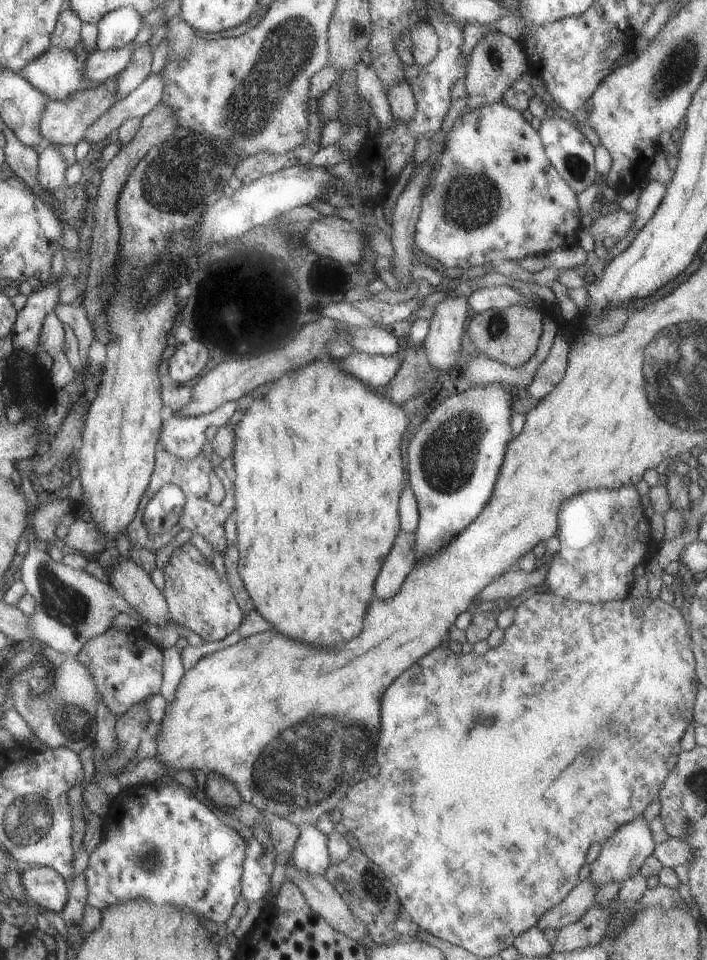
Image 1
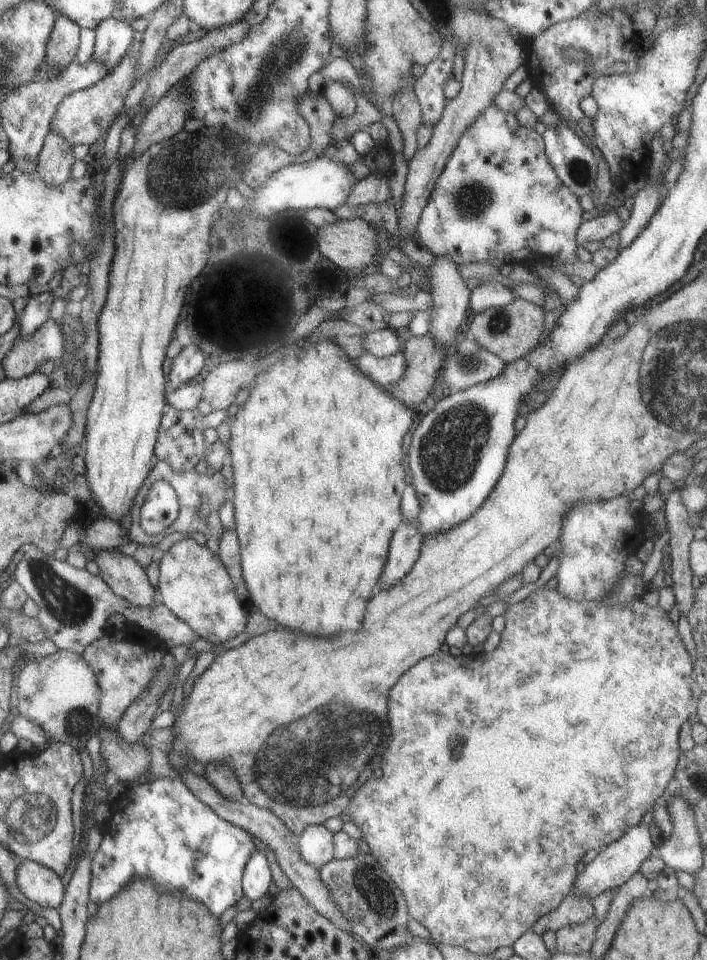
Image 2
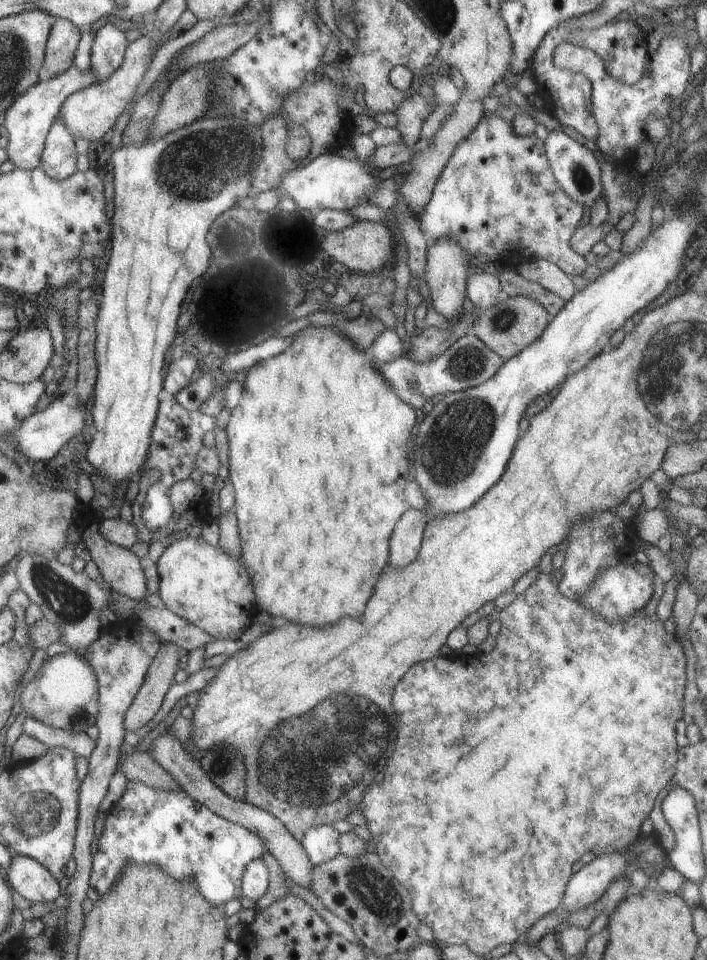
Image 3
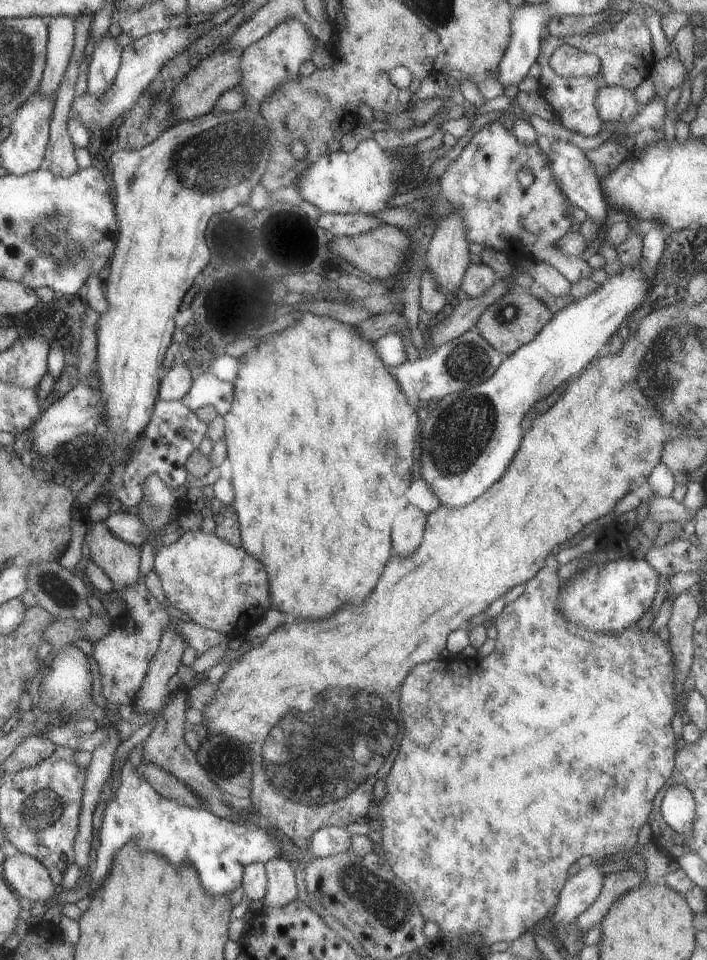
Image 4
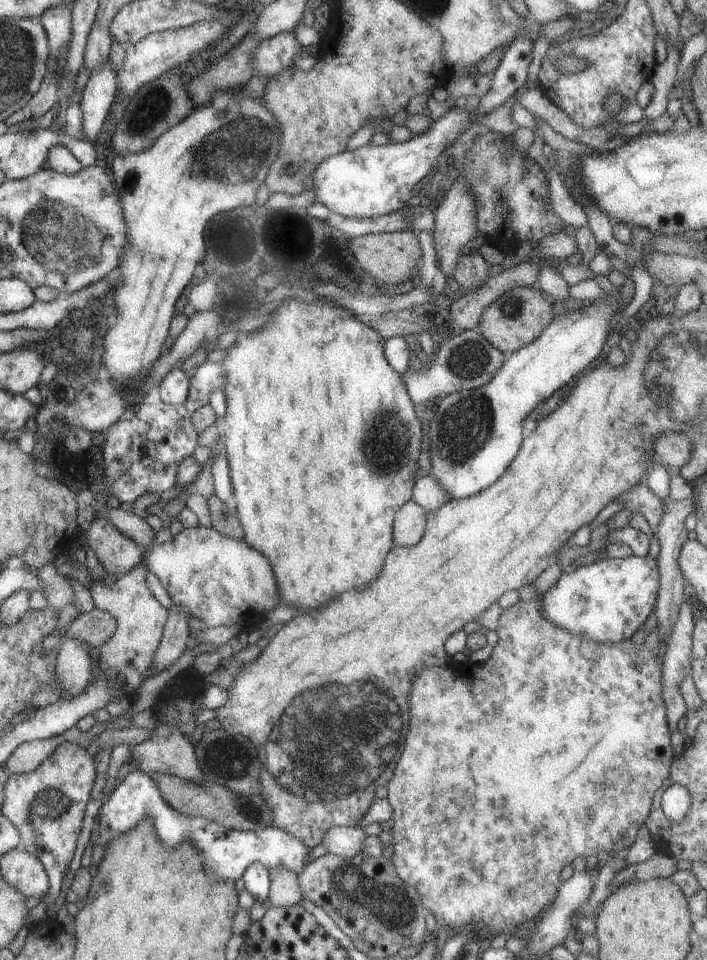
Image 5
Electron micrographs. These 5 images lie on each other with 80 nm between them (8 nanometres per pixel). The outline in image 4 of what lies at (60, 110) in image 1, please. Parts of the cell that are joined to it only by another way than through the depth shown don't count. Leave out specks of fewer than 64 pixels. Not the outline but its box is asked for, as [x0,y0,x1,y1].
[70,23,202,136]

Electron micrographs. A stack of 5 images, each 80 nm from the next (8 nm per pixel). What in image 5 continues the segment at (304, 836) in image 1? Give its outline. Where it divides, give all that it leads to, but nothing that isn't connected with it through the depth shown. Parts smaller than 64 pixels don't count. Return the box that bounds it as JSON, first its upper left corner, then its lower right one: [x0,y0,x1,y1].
[321,827,367,857]

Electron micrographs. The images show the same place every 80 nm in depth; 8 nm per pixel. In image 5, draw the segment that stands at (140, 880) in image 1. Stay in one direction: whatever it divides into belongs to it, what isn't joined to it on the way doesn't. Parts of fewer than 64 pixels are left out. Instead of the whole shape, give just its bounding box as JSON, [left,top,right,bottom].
[97,769,310,882]

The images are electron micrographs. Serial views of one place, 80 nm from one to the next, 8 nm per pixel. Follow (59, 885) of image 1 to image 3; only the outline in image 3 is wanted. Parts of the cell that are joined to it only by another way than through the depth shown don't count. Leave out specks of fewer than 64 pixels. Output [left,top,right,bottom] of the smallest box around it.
[5,855,59,903]

